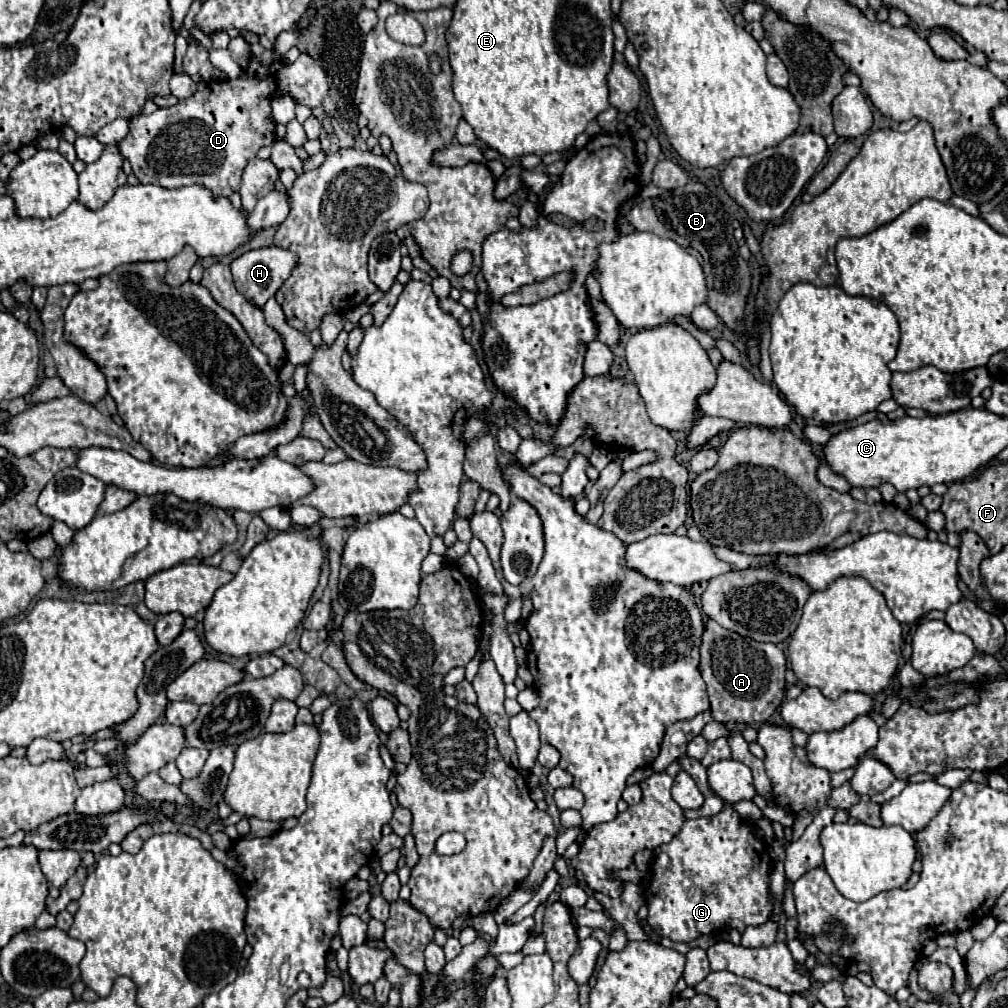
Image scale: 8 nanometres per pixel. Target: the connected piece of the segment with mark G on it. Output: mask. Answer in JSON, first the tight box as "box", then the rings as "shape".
{"box":[645,803,773,943],"shape":[[[725,803],[721,813],[711,817],[687,819],[671,843],[659,845],[655,849],[655,867],[651,867],[649,885],[645,889],[645,903],[649,909],[649,925],[663,937],[671,941],[689,943],[701,935],[711,935],[717,931],[737,929],[745,933],[747,927],[759,927],[769,919],[773,911],[773,897],[769,893],[769,869],[773,865],[771,847],[765,847],[757,839],[753,825],[743,821],[741,815]]]}

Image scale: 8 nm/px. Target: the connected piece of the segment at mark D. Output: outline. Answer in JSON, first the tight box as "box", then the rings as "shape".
{"box":[119,37,327,197],"shape":[[[243,37],[231,39],[229,51],[233,59],[241,65],[243,79],[225,79],[225,81],[207,83],[205,89],[197,91],[189,99],[181,99],[173,107],[157,109],[151,115],[137,115],[129,121],[129,133],[119,143],[119,149],[123,157],[131,163],[133,173],[141,183],[155,183],[161,187],[183,187],[183,185],[199,183],[211,189],[217,197],[219,195],[229,197],[233,191],[239,189],[241,173],[249,163],[249,159],[253,159],[261,147],[273,145],[275,141],[275,123],[269,121],[269,113],[271,113],[269,101],[275,95],[291,95],[297,103],[305,103],[307,107],[313,109],[321,103],[323,95],[327,93],[325,71],[321,69],[319,63],[311,63],[311,57],[307,53],[301,53],[293,65],[277,61],[265,67],[253,57]]]}

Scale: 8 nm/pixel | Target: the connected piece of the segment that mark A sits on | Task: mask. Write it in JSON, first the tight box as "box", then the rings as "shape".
{"box":[701,619,785,725],"shape":[[[707,619],[701,653],[701,677],[707,683],[711,715],[723,725],[761,725],[785,699],[785,655],[773,643],[741,637]]]}

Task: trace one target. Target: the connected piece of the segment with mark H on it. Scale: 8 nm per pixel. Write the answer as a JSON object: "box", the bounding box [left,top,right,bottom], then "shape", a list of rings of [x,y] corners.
{"box":[231,247,297,307],"shape":[[[265,247],[265,249],[247,251],[241,257],[237,257],[231,263],[231,271],[235,277],[237,291],[243,293],[257,307],[263,307],[267,303],[267,299],[271,299],[281,289],[283,281],[287,281],[287,277],[295,271],[295,265],[297,265],[295,253],[291,253],[287,249],[279,249],[279,247]]]}

